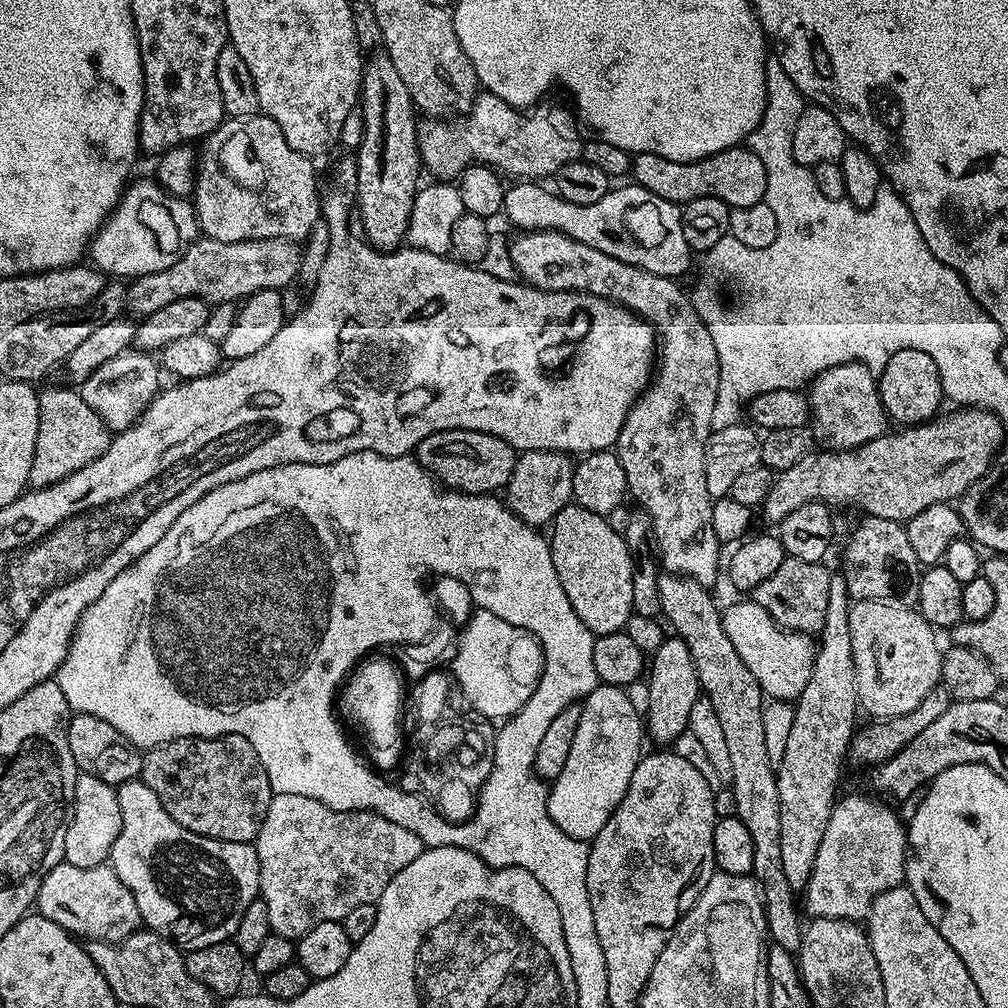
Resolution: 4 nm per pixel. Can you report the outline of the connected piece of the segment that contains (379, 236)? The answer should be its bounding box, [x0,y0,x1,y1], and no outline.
[354,54,422,250]

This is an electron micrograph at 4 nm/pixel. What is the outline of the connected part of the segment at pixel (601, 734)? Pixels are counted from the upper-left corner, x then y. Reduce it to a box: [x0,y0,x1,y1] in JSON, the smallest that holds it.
[548,683,646,842]

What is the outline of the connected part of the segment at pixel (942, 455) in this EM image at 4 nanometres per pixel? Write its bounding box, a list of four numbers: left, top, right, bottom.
[762,406,1006,526]

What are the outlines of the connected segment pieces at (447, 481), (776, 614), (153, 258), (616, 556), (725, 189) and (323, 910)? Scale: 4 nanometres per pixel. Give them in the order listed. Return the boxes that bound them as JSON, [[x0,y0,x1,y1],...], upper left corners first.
[[414,430,517,496],[754,558,833,634],[90,179,198,278],[550,502,634,637],[630,146,766,209],[254,794,425,942]]

